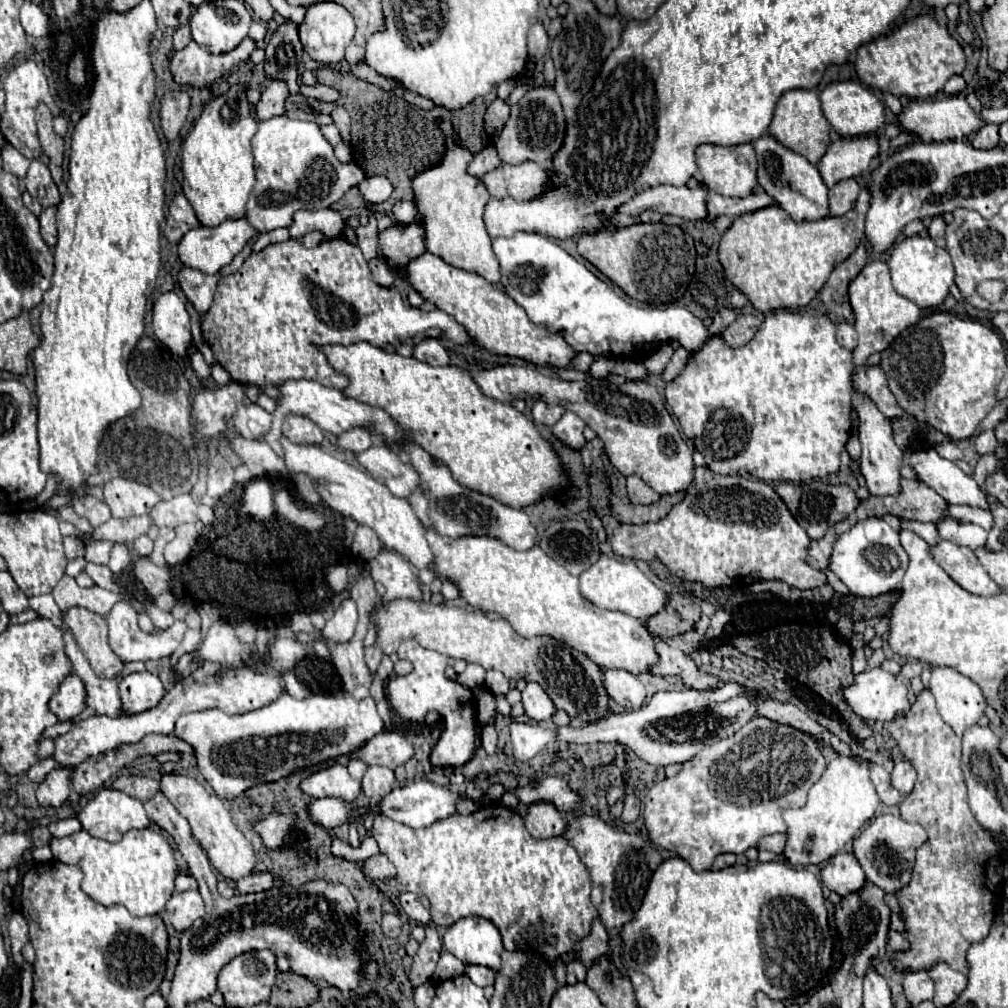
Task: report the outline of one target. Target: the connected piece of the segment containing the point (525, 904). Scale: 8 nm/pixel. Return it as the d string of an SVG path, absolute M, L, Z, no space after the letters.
M500 802L482 806L470 816L454 814L442 822L436 822L434 826L420 830L412 830L386 816L376 816L372 836L376 838L380 852L386 854L398 870L398 890L426 896L430 900L432 922L440 928L450 928L454 922L468 916L480 916L490 920L500 930L506 950L518 952L518 934L522 934L526 926L534 926L538 918L546 918L546 922L554 926L554 942L558 942L558 946L546 946L546 962L554 966L558 960L568 964L578 958L576 942L590 934L592 922L598 918L598 912L590 902L590 874L578 858L576 850L562 836L546 840L530 836L524 826L524 818Z

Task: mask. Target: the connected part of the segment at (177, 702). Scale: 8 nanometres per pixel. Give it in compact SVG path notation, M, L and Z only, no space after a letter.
M204 666L202 670L196 670L194 674L190 674L190 678L182 678L182 682L174 684L174 688L166 692L166 696L162 698L162 702L154 710L146 710L142 714L132 714L130 718L94 716L94 718L76 722L68 734L56 738L54 758L60 764L68 764L74 768L74 766L82 764L86 758L104 754L108 750L116 750L122 744L136 744L146 734L170 734L170 732L174 732L174 722L184 712L218 708L226 714L244 714L244 712L268 706L280 694L282 694L282 684L274 676L254 674L252 670L234 670L234 674L216 676L214 666Z

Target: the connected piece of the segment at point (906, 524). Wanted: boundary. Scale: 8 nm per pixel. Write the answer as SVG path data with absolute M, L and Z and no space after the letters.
M902 520L902 528L908 528L908 530L914 530L922 540L926 540L930 546L938 544L940 536L938 536L938 530L936 530L936 524L930 522L930 524L922 524L922 522L910 522L910 520Z

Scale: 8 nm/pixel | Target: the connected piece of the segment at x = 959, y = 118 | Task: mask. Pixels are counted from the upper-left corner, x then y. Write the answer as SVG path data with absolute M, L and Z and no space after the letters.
M950 96L944 100L930 100L930 102L908 102L904 104L902 114L898 116L900 126L904 126L906 130L918 134L924 142L936 140L936 142L944 142L944 140L962 140L974 132L978 132L986 122L980 118L980 114L976 110L972 110L968 106L968 102L964 100L964 96Z

